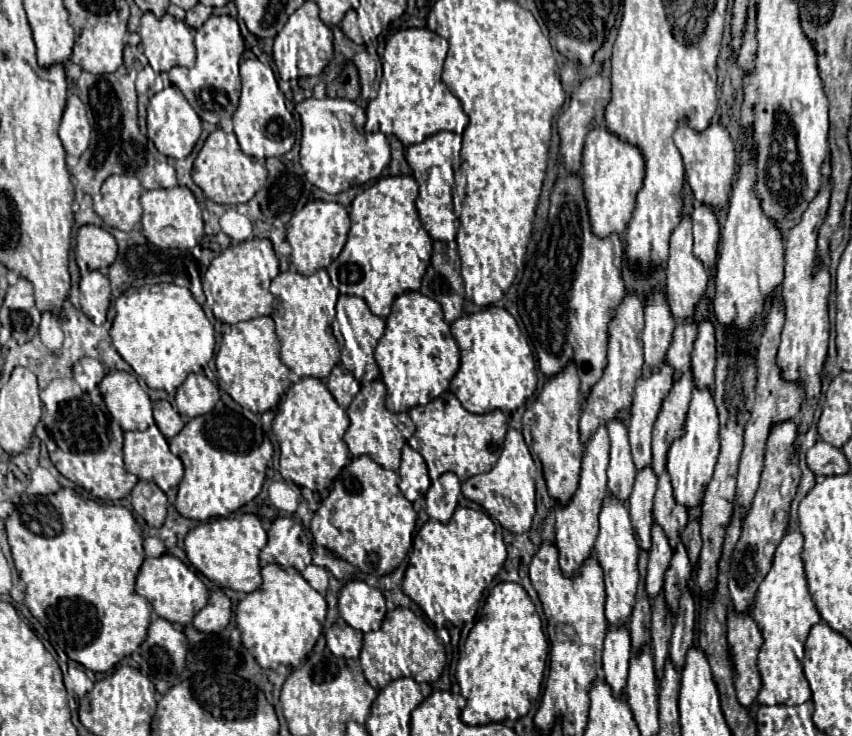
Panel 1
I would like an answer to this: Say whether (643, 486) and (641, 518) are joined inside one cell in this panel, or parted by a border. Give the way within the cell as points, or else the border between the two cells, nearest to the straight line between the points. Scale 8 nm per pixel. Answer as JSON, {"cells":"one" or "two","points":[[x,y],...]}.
{"cells":"one","points":[[638,500]]}

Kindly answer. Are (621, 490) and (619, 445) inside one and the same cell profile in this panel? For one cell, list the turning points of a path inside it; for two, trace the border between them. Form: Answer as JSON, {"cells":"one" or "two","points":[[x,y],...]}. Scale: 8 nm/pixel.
{"cells":"one","points":[[625,451]]}

